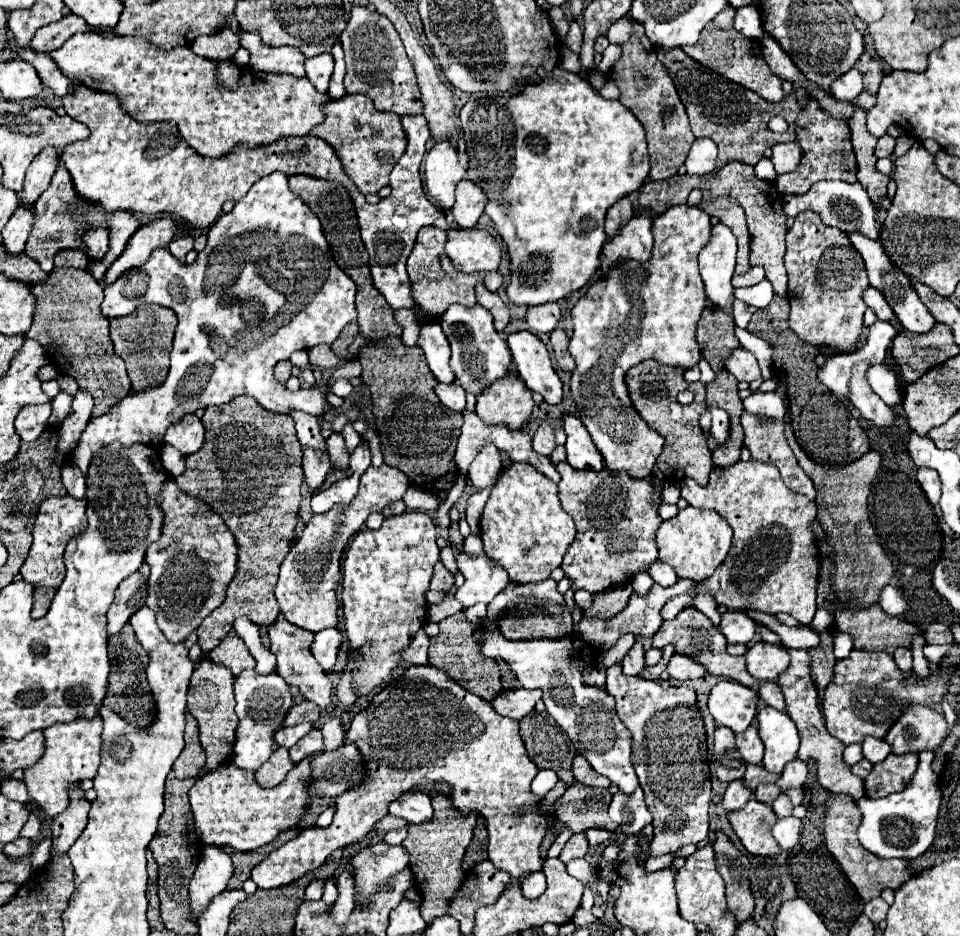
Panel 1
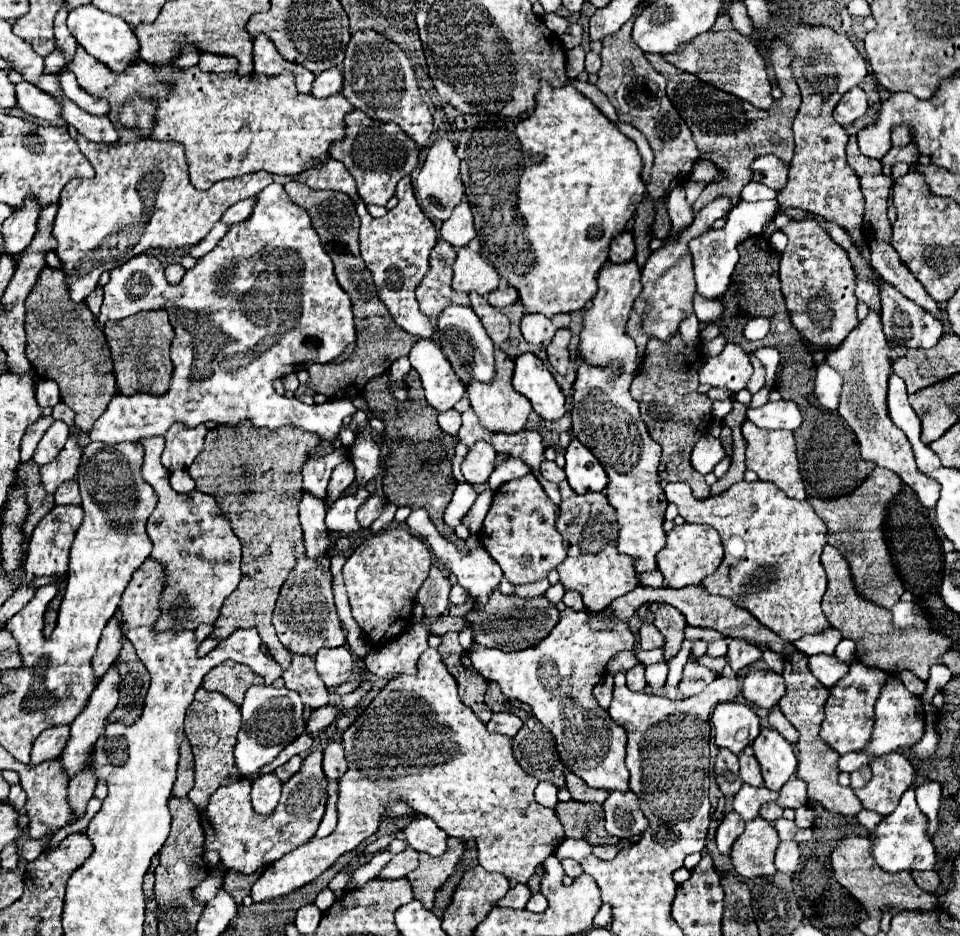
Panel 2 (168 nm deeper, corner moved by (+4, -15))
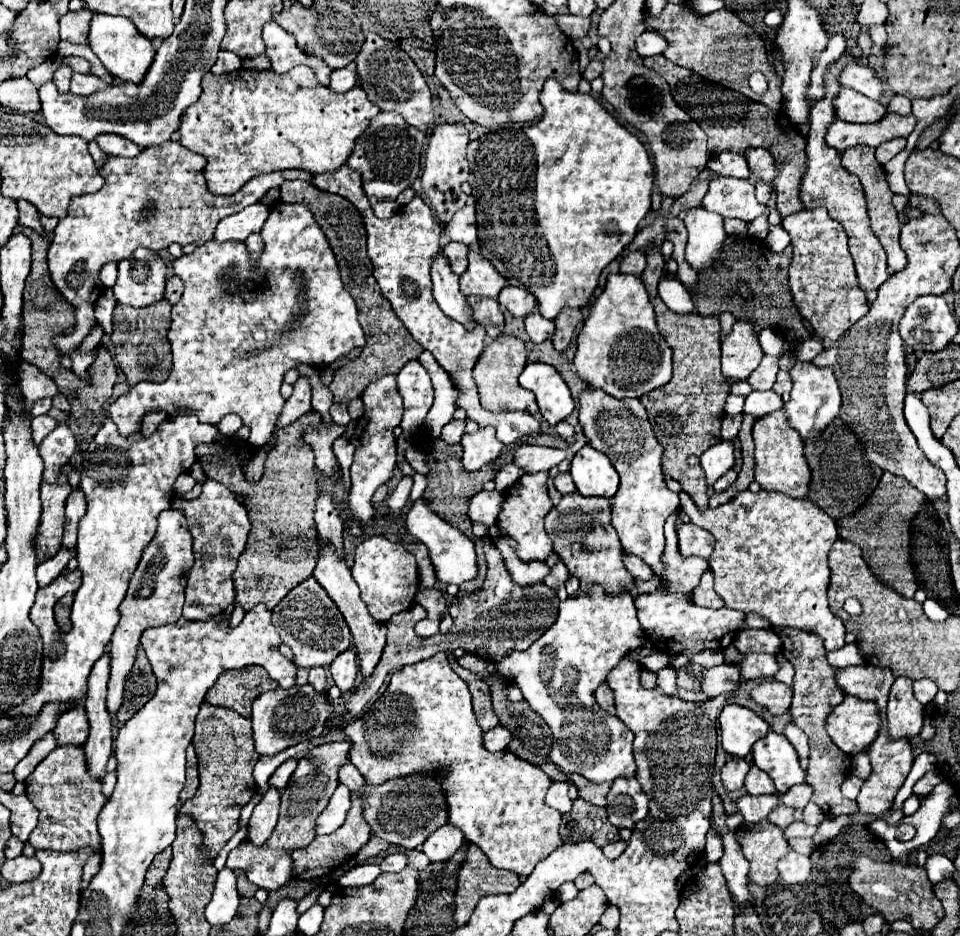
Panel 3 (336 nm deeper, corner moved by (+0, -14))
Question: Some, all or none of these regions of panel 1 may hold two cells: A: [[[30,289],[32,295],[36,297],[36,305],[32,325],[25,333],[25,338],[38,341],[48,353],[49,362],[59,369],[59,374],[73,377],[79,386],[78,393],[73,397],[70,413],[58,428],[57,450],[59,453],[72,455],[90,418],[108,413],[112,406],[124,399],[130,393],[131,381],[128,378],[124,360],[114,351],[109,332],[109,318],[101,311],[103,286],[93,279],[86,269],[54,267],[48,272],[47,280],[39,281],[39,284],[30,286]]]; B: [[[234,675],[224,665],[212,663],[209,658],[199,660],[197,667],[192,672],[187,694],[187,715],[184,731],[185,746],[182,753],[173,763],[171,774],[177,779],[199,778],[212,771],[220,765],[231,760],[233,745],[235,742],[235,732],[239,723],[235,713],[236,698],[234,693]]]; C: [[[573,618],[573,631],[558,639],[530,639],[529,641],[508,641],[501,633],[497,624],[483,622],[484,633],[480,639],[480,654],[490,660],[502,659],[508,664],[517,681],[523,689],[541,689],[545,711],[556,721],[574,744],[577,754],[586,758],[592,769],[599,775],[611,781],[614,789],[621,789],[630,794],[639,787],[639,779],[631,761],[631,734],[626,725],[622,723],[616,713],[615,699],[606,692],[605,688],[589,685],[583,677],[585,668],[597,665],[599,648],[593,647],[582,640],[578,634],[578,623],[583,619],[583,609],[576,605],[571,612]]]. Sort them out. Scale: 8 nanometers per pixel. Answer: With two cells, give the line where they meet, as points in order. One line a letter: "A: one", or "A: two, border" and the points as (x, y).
A: two, border (79, 390), (87, 391), (92, 398), (91, 417)
B: two, border (187, 712), (197, 722), (198, 740), (205, 755), (204, 764), (197, 773), (197, 777)
C: one

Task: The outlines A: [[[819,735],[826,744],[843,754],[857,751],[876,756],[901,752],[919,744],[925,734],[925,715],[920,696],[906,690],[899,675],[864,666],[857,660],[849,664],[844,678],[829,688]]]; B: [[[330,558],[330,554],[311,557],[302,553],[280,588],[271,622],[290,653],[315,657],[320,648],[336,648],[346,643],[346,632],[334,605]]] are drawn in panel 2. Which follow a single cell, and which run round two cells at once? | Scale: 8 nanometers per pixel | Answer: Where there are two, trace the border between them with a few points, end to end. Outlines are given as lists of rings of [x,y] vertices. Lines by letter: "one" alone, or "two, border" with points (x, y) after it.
A: two, border (889, 675), (874, 702), (874, 723), (871, 737), (862, 750)
B: one

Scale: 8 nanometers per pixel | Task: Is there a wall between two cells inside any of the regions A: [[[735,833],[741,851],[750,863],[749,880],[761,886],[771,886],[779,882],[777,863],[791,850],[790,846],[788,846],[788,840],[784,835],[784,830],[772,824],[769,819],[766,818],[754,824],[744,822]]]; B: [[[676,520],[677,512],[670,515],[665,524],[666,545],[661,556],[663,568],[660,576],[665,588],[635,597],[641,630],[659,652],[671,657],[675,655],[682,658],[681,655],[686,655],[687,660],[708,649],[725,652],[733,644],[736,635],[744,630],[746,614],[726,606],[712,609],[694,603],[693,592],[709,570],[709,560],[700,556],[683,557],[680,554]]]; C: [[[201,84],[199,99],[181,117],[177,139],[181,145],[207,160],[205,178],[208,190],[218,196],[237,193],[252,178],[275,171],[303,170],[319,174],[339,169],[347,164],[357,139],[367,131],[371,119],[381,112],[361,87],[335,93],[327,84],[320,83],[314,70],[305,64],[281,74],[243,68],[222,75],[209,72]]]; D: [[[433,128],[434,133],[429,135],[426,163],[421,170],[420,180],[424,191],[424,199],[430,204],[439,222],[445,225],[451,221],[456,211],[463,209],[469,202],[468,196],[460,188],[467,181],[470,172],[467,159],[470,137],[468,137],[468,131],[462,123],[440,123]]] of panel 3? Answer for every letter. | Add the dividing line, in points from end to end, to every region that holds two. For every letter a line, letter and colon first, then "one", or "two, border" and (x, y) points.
A: one
B: one
C: one
D: one

